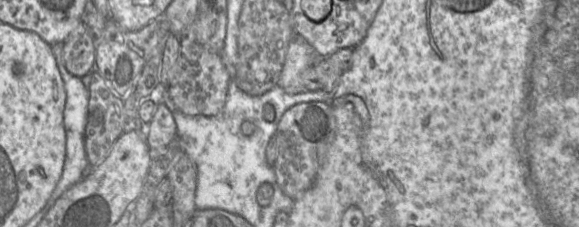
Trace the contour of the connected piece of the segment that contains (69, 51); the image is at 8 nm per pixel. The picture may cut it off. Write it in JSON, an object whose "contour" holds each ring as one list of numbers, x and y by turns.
{"contour":[[80,22,63,42,64,65,76,77,83,77,95,69,96,51,94,38]]}

